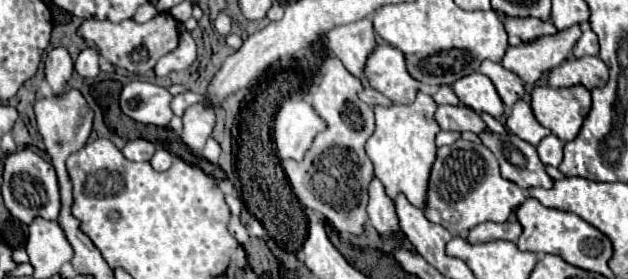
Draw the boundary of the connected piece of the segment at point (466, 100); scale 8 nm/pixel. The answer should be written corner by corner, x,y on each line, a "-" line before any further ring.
479,72
459,78
451,84
451,88
455,90
457,98
475,112
489,112
495,118
501,118
505,114
505,104
501,102
493,82

